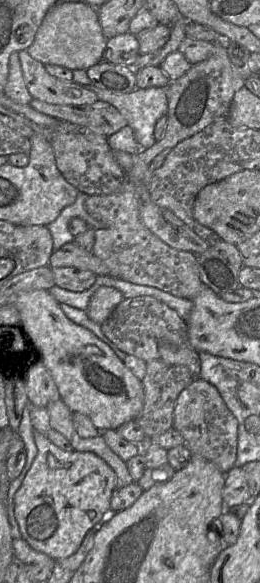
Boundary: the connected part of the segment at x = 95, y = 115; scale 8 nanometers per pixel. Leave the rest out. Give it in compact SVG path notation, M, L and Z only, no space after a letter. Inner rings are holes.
M32 99L30 106L43 114L87 127L106 137L128 126L126 119L114 106L101 100L89 105L69 106Z

